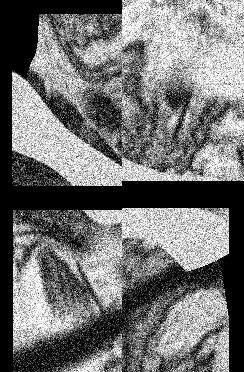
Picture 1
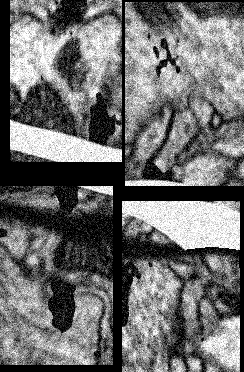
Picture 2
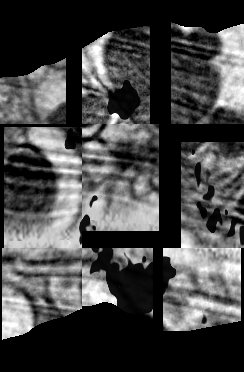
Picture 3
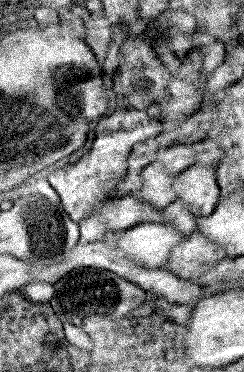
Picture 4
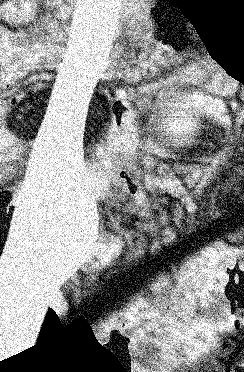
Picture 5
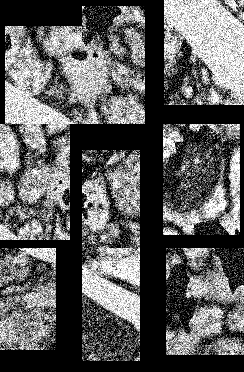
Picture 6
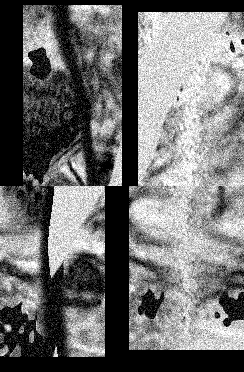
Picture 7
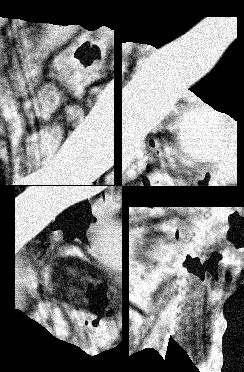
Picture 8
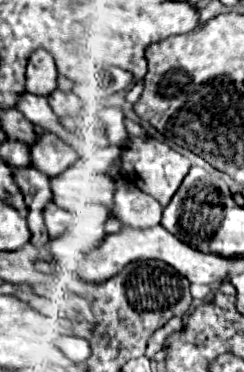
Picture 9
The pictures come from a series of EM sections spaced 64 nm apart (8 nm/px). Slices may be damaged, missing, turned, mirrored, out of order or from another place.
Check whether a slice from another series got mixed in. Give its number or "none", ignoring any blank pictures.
6

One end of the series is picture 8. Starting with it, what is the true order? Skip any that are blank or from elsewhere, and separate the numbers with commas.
8, 4, 7, 9, 3, 1, 5, 2

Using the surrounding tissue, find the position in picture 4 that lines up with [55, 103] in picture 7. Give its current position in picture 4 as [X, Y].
[21, 122]

